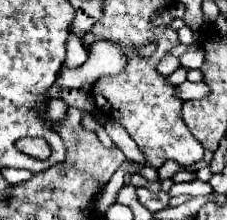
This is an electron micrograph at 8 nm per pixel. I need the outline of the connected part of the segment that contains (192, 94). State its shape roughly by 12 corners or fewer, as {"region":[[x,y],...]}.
{"region":[[184,81],[176,87],[182,101],[208,95],[206,83]]}

